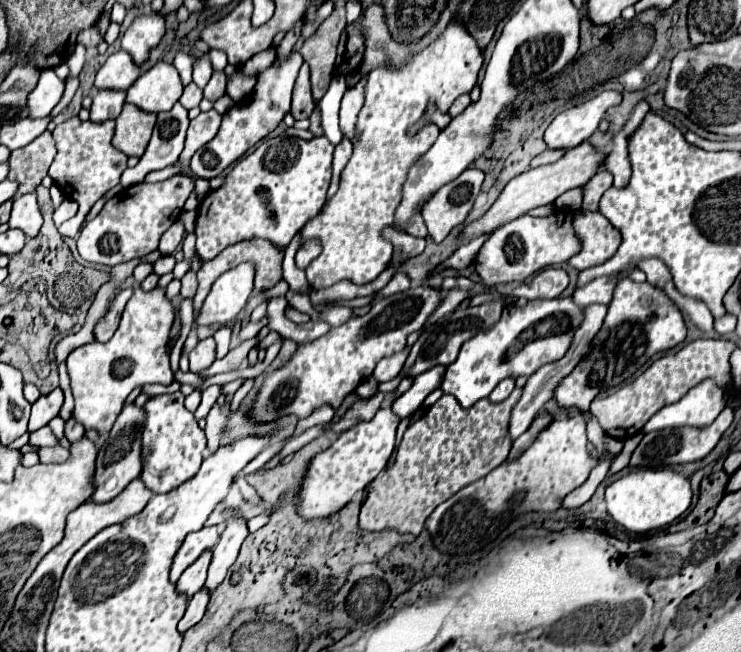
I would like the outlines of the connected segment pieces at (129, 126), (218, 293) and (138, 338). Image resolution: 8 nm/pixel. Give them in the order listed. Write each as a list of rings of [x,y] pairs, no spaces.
[[[125,105],[121,117],[117,117],[113,145],[127,157],[141,157],[151,139],[155,127],[155,115],[139,113],[133,105]]]
[[[243,263],[223,273],[211,287],[201,313],[195,318],[196,333],[203,326],[225,324],[233,321],[239,311],[247,305],[253,291],[255,265]]]
[[[135,285],[133,297],[125,305],[115,335],[107,343],[91,341],[75,349],[67,357],[67,369],[75,397],[73,417],[81,421],[86,431],[97,430],[101,436],[108,436],[113,421],[121,413],[127,395],[135,387],[141,387],[143,383],[169,385],[173,381],[173,371],[169,367],[167,353],[173,319],[175,309],[171,301],[165,297],[165,289],[155,287],[153,291],[145,293],[139,285]]]

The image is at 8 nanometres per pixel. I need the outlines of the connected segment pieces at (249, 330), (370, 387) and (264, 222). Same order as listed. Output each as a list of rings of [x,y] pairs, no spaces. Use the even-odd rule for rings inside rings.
[[[267,315],[262,318],[261,321],[254,323],[249,322],[245,327],[243,327],[238,335],[238,342],[241,343],[243,341],[246,341],[248,339],[253,338],[257,333],[260,331],[260,329],[268,324]]]
[[[369,377],[369,379],[365,379],[365,381],[355,389],[355,395],[359,395],[361,401],[367,401],[367,399],[371,399],[371,397],[377,393],[377,385],[379,385],[379,381],[377,381],[375,377]]]
[[[269,137],[251,155],[243,157],[217,191],[211,191],[199,205],[195,227],[195,253],[205,263],[225,247],[243,239],[263,237],[285,249],[303,225],[319,213],[331,183],[333,145],[327,137],[303,141],[299,137]]]

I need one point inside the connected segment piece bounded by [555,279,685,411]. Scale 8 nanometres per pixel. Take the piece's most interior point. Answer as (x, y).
(641, 321)

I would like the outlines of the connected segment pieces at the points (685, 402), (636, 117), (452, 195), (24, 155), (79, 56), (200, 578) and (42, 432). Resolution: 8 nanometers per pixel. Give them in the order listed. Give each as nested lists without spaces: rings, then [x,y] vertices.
[[[703,379],[677,403],[659,409],[643,427],[643,433],[671,427],[707,427],[725,407],[725,389],[715,379]]]
[[[641,101],[641,103],[637,105],[637,109],[633,111],[631,119],[627,121],[627,125],[615,135],[613,151],[607,155],[607,161],[603,163],[603,169],[613,175],[613,187],[617,187],[617,189],[621,189],[623,185],[627,185],[627,181],[629,181],[629,175],[631,175],[629,151],[627,151],[629,137],[639,129],[639,125],[643,123],[647,111],[649,111],[647,101]]]
[[[467,169],[455,181],[443,185],[431,201],[427,201],[423,207],[423,219],[429,229],[429,237],[435,243],[441,243],[453,227],[465,221],[475,197],[479,195],[481,181],[483,173],[477,169]]]
[[[51,131],[41,133],[29,145],[15,149],[11,153],[9,179],[19,181],[17,195],[31,193],[41,185],[55,153],[57,153],[57,149],[55,149],[55,141],[53,141]]]
[[[77,43],[73,52],[66,61],[69,67],[69,75],[67,79],[79,76],[86,62],[85,54],[86,54],[85,47]]]
[[[213,549],[203,551],[201,557],[199,557],[195,563],[191,563],[191,567],[187,567],[187,569],[181,573],[181,577],[179,577],[179,581],[177,581],[177,589],[183,591],[183,593],[187,593],[189,597],[191,597],[193,593],[197,593],[197,591],[203,587],[203,583],[205,583],[207,567],[209,567],[211,559],[213,559]]]
[[[46,425],[41,429],[31,433],[29,444],[34,446],[44,447],[44,446],[58,445],[59,441],[53,434],[50,427]]]

